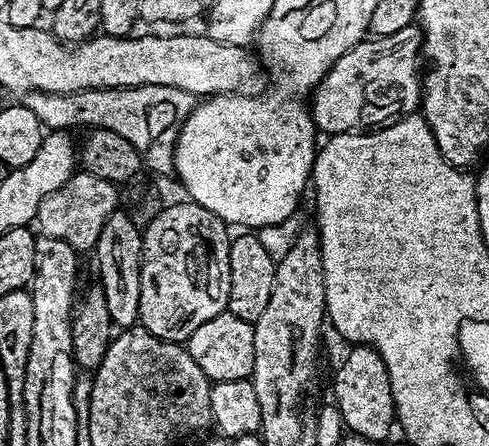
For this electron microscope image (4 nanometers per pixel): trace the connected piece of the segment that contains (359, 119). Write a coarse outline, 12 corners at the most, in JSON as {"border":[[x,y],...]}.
{"border":[[420,27],[360,40],[311,93],[325,134],[418,111]]}

